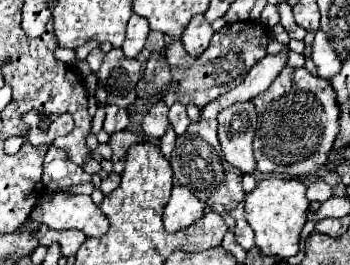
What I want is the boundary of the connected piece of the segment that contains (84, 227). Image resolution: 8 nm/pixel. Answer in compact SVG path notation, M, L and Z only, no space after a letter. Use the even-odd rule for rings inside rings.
M56 191L48 203L36 205L34 211L30 213L34 221L48 225L50 229L78 229L86 233L88 237L102 237L108 231L108 219L100 211L100 207L90 199L90 195L80 195L80 193L68 193L68 191Z

